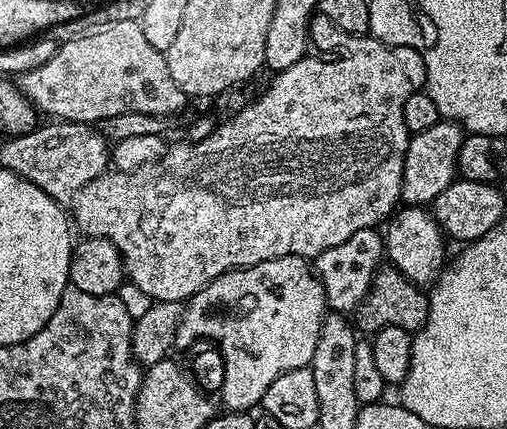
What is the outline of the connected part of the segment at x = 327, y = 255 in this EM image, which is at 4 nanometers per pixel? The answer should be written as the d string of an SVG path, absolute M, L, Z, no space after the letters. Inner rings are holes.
M375 228L360 229L340 245L325 249L313 260L312 266L322 282L326 305L334 313L354 313L370 293L374 274L384 263L384 239Z

